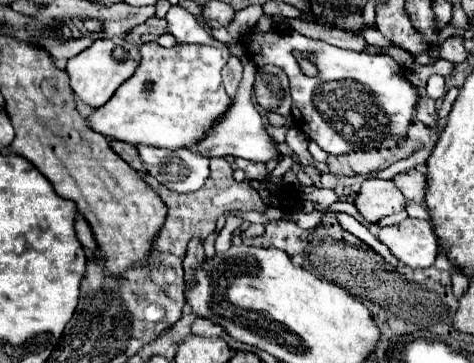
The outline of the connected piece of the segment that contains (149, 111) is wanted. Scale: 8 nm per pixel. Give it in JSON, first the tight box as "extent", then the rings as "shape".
{"extent":[89,43,231,149],"shape":[[[159,43],[139,45],[141,63],[137,71],[115,91],[105,107],[95,109],[89,127],[131,145],[151,145],[159,149],[191,149],[201,143],[215,123],[231,107],[231,97],[221,83],[221,69],[229,59],[227,49],[209,45],[161,47]]]}

